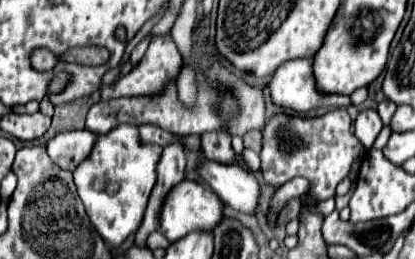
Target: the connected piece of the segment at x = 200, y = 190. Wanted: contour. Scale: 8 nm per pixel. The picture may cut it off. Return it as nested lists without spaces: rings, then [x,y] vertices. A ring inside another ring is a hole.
[[[183,180],[179,182],[171,192],[169,198],[165,198],[159,214],[159,232],[169,240],[175,242],[183,238],[185,234],[193,230],[211,230],[223,216],[223,202],[217,198],[217,194],[203,184],[195,180]]]

